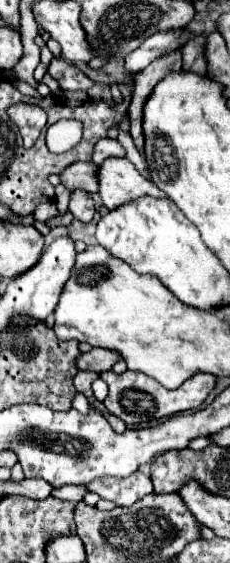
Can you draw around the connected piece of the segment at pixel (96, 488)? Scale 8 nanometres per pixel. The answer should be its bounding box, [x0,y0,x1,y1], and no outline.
[88,471,154,507]

